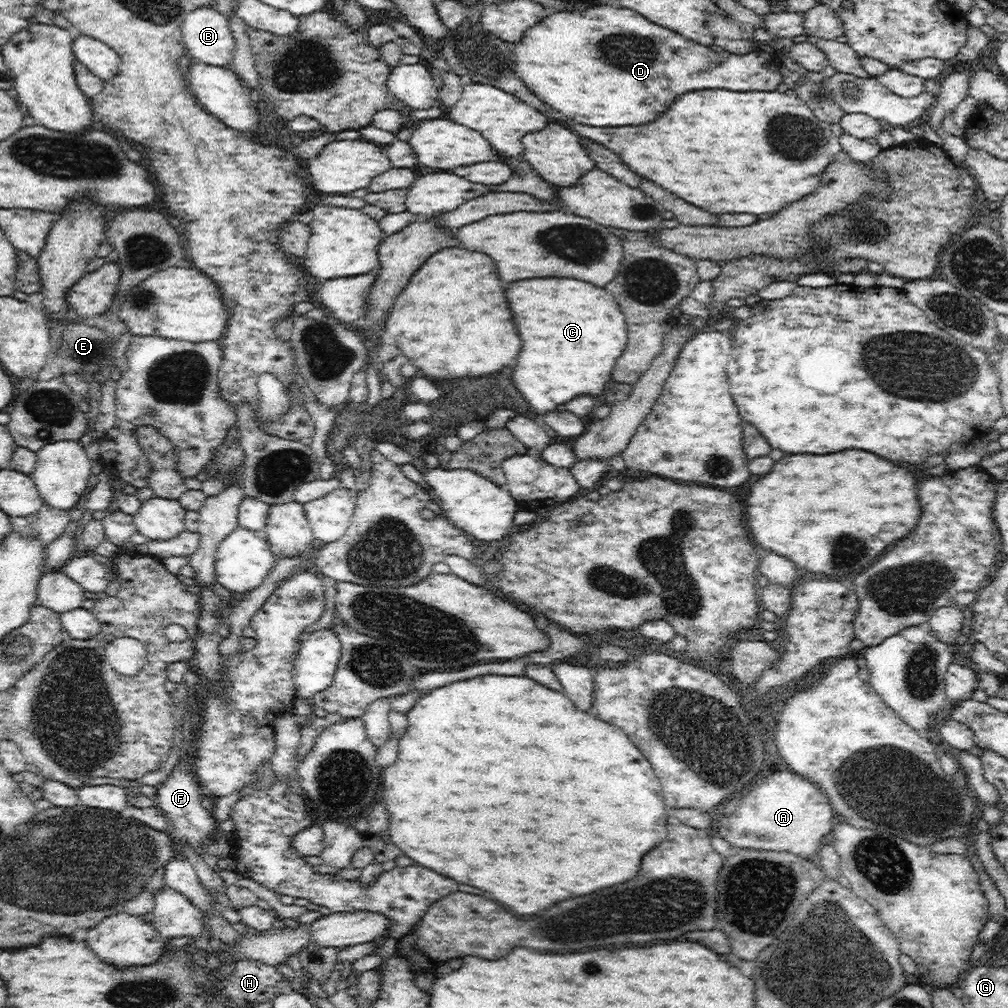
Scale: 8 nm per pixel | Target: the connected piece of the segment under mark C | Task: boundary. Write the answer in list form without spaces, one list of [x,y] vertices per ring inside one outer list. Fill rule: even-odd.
[[[570,278],[516,280],[506,288],[506,296],[512,308],[516,328],[524,342],[518,364],[512,372],[512,380],[539,416],[552,412],[559,404],[567,403],[578,394],[600,394],[610,382],[614,364],[622,356],[628,342],[626,320],[616,300],[604,288],[596,288],[594,284],[588,284],[584,280]]]

